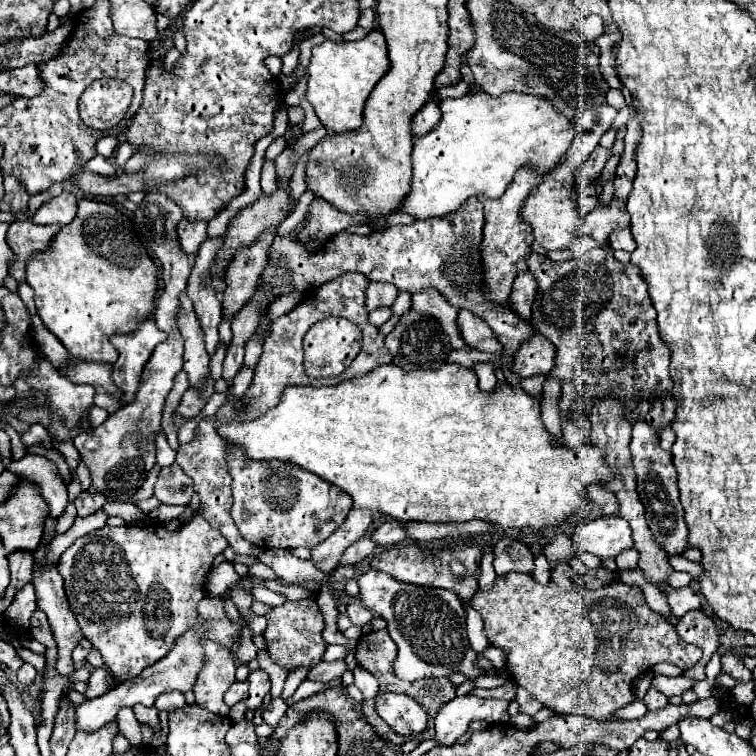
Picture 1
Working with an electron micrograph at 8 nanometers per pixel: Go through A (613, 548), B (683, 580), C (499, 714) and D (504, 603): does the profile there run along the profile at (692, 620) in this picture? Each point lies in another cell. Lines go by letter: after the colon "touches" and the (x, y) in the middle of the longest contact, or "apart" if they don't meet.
A: apart
B: apart
C: apart
D: touches (690, 644)

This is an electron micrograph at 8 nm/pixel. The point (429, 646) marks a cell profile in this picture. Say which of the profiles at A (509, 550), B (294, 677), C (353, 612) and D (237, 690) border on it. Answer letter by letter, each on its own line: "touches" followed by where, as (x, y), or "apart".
A: apart
B: apart
C: touches (367, 608)
D: apart

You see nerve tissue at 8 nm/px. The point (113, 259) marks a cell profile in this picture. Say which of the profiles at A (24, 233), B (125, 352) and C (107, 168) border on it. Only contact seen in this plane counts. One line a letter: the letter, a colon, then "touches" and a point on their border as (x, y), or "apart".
A: touches (40, 253)
B: touches (122, 334)
C: apart

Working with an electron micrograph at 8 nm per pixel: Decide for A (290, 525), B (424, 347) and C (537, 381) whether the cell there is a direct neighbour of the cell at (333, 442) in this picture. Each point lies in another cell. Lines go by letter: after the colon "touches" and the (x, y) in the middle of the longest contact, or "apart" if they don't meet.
A: touches (299, 466)
B: touches (418, 368)
C: touches (528, 392)

